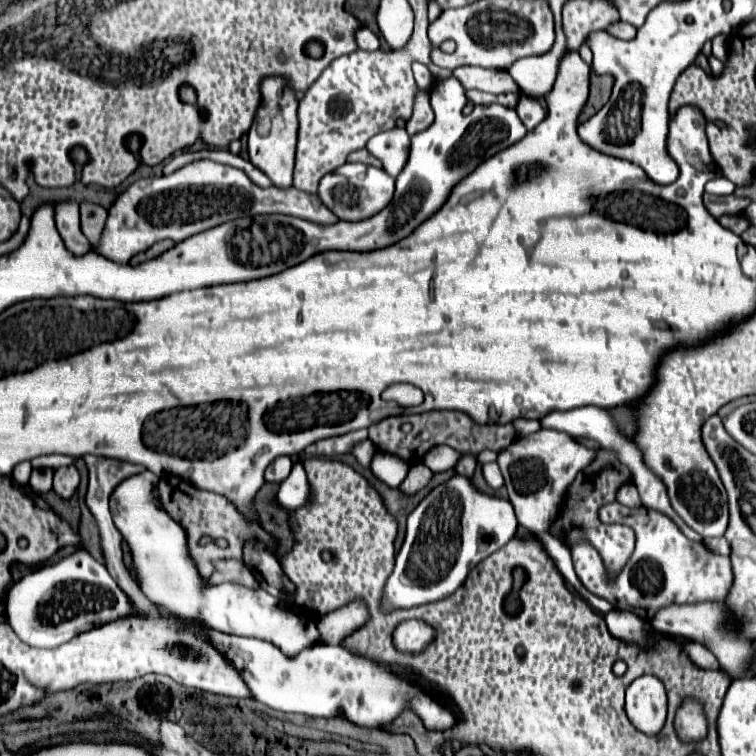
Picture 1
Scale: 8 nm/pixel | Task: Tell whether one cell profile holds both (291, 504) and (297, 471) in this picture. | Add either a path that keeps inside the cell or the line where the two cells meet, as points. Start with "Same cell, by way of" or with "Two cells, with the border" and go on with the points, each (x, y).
Same cell, by way of (301, 492)

